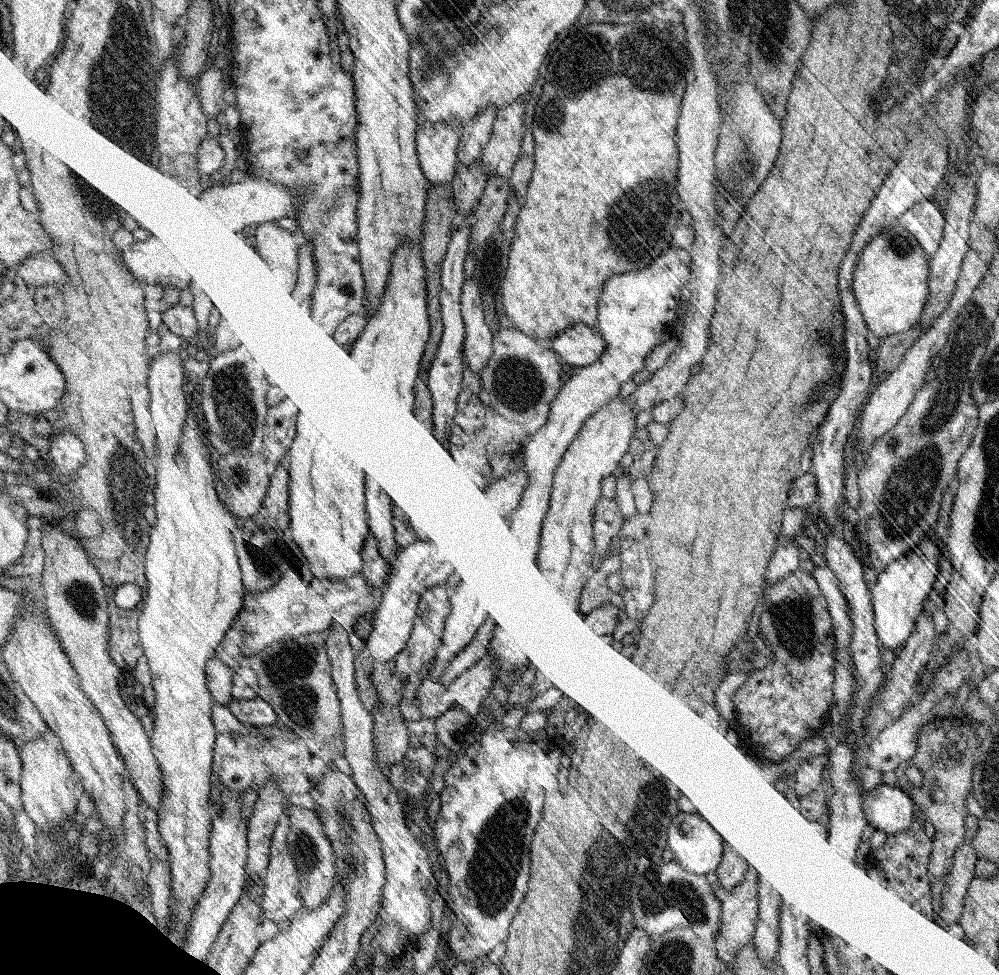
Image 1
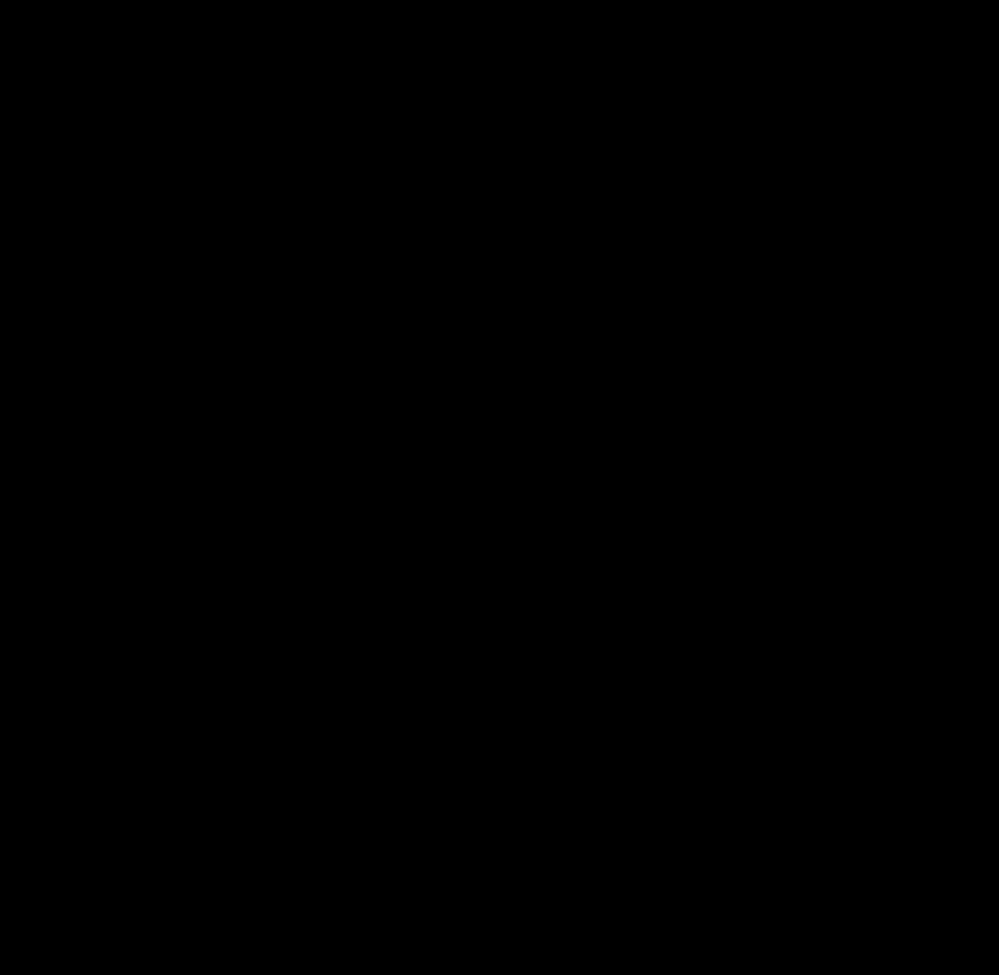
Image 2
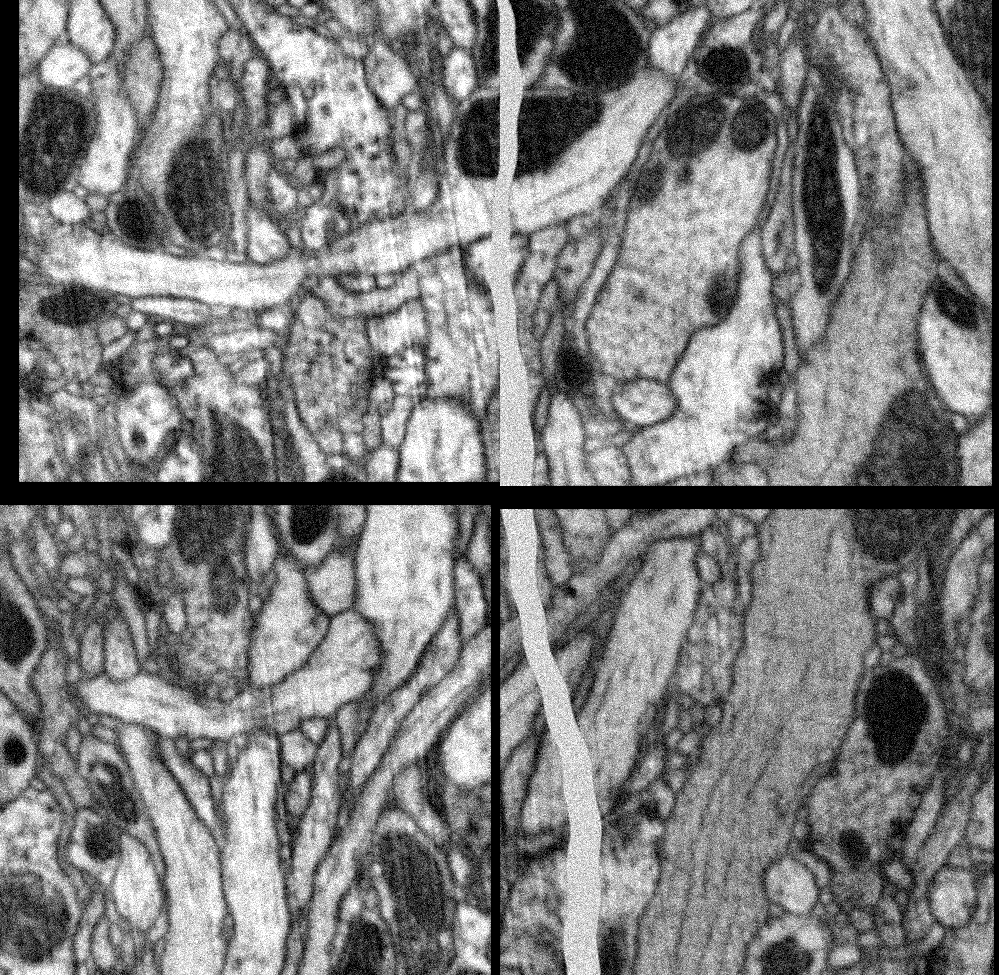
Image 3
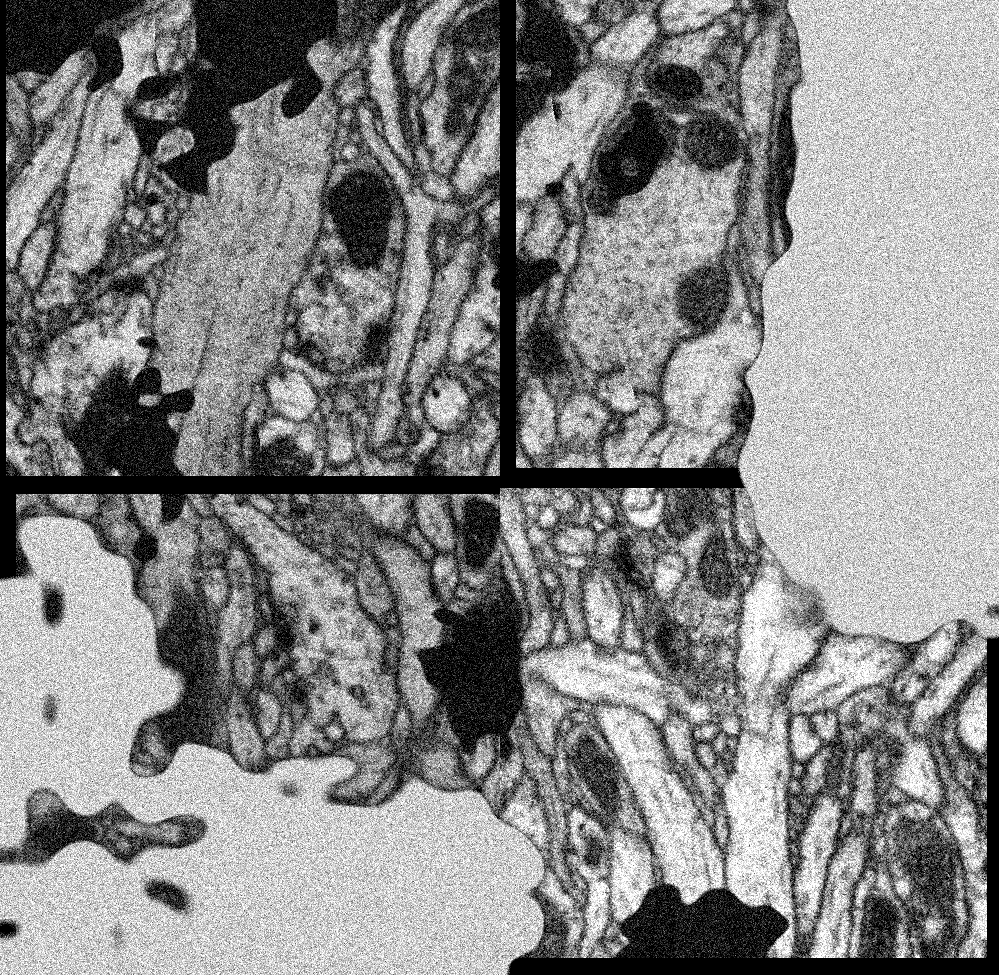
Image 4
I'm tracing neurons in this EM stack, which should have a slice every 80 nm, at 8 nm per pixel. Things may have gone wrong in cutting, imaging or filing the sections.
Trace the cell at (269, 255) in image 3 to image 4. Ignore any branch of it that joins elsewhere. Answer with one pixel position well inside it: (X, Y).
(242, 738)

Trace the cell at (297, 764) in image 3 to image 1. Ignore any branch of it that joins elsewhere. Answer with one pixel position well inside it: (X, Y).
(218, 674)

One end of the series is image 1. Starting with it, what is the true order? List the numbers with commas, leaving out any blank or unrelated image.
1, 4, 3

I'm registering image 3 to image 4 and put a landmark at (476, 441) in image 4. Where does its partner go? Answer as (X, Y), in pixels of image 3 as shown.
(982, 935)

